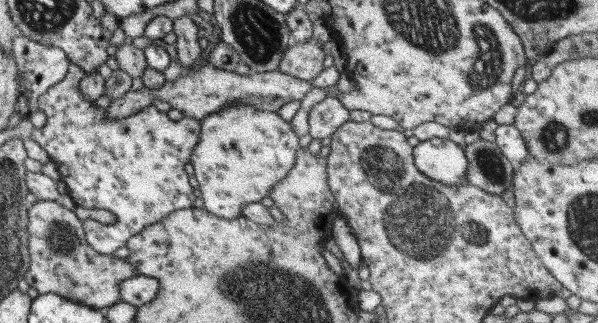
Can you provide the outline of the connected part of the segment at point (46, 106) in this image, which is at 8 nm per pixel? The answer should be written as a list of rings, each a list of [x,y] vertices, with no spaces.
[[[69,63],[63,80],[39,96],[37,108],[45,114],[46,122],[39,129],[31,130],[29,139],[35,141],[53,161],[66,186],[67,194],[73,204],[89,210],[109,210],[115,221],[102,224],[92,219],[82,221],[87,244],[99,254],[111,255],[121,248],[126,240],[141,232],[146,226],[163,221],[169,213],[192,207],[195,200],[193,188],[187,183],[183,166],[189,160],[195,144],[199,144],[199,121],[191,117],[182,117],[173,122],[166,114],[153,106],[132,114],[120,121],[111,121],[104,116],[103,109],[97,109],[93,100],[85,100],[79,93],[79,80],[84,74],[79,67]]]

